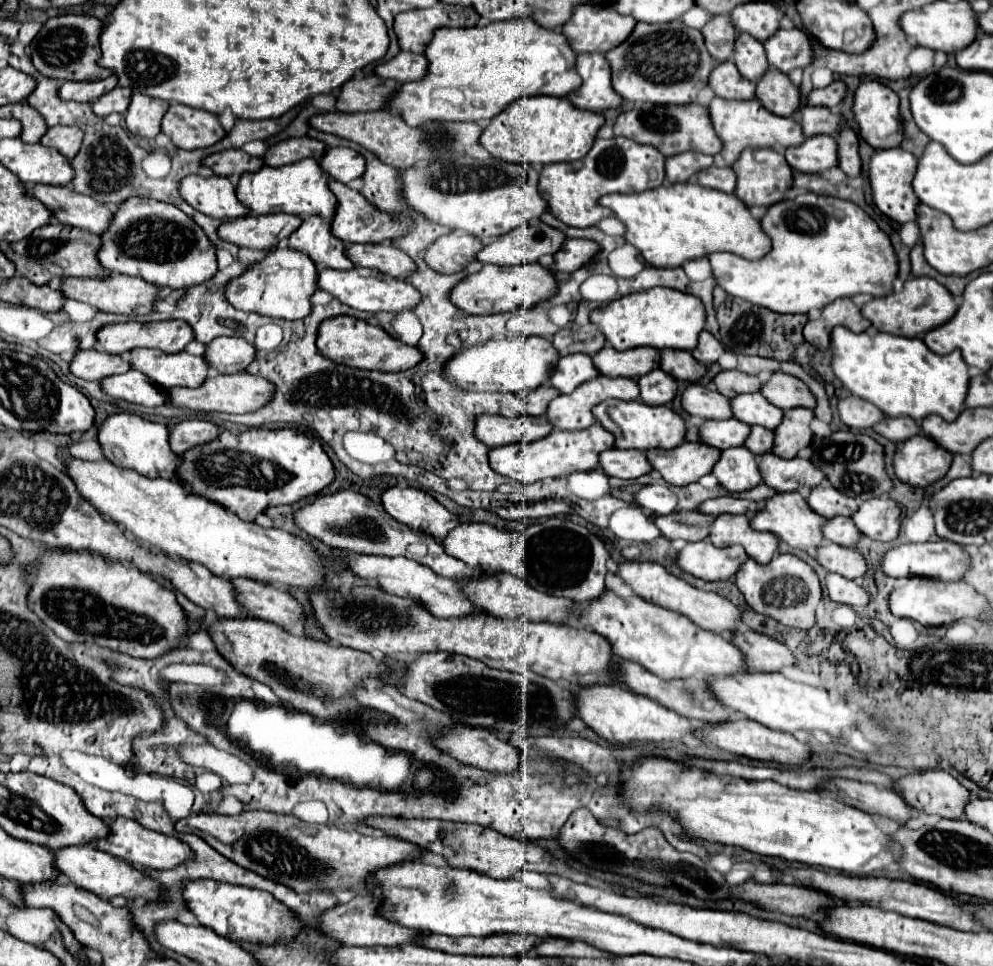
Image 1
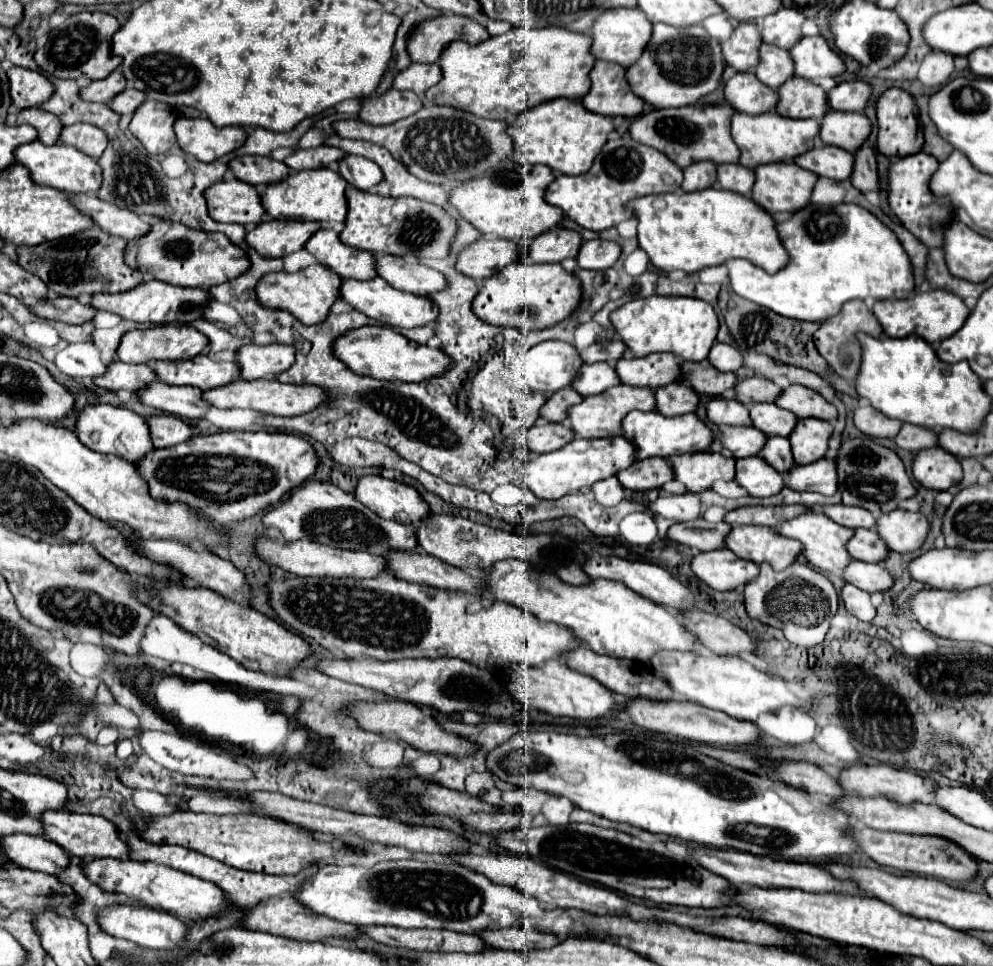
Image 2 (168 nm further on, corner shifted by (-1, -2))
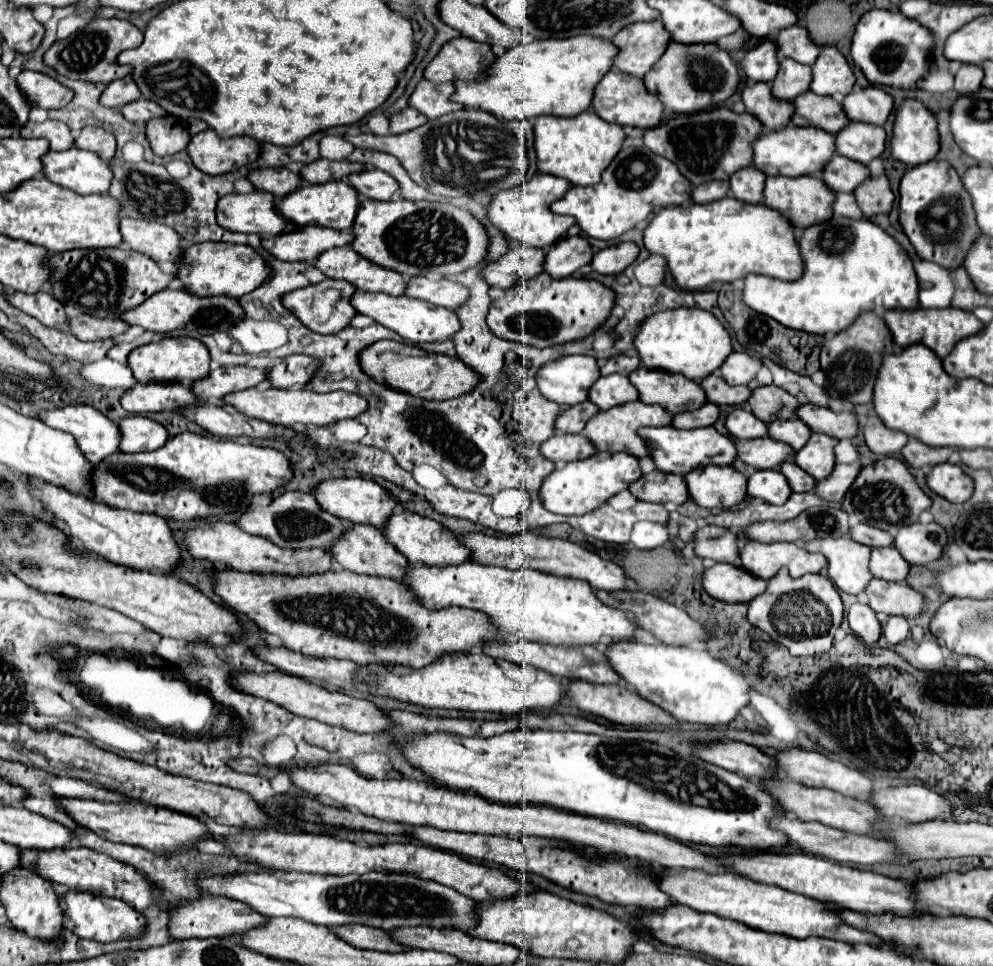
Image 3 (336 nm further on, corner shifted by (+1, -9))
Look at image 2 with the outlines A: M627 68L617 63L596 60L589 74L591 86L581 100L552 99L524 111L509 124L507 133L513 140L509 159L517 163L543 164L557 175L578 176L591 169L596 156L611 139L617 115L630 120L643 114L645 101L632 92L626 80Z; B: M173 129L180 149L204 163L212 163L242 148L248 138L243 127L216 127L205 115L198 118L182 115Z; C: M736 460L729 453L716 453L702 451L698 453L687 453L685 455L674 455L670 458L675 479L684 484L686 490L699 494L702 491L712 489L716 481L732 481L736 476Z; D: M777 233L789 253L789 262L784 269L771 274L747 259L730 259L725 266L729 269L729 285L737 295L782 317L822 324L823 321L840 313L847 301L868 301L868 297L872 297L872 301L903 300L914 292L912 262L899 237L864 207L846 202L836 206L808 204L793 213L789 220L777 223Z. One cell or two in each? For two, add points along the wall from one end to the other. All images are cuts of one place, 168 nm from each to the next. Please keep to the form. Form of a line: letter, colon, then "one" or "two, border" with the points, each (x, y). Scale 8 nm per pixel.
A: two, border (581, 100), (580, 102), (589, 110), (615, 117)
B: one
C: one
D: one

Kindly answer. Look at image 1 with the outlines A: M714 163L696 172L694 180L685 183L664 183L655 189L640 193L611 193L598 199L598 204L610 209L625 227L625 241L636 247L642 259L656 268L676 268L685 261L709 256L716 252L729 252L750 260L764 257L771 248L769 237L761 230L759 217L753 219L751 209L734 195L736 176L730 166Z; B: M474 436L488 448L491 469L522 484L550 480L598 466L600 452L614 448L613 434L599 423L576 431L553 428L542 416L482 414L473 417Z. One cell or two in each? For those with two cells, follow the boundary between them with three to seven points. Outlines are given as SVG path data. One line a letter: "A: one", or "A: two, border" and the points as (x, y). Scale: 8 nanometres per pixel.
A: two, border (694, 179), (699, 185), (733, 194)
B: two, border (553, 428), (545, 435), (530, 442), (509, 442), (488, 448)

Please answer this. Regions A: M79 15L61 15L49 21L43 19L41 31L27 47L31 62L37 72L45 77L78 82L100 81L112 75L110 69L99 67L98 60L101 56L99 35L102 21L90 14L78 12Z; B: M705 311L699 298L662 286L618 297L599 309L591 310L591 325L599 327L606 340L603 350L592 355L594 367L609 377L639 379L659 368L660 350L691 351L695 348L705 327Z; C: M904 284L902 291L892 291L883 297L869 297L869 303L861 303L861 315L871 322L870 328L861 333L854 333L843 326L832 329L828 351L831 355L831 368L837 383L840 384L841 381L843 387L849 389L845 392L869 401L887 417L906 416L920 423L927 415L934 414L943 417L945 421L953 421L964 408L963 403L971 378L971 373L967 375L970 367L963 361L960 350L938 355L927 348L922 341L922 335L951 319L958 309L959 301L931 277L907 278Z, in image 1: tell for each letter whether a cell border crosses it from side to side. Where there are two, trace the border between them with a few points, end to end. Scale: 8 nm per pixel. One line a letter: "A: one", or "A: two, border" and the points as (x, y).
A: one
B: two, border (606, 344), (608, 343), (619, 350), (634, 346), (654, 346), (659, 350)
C: two, border (871, 327), (891, 334), (921, 338)

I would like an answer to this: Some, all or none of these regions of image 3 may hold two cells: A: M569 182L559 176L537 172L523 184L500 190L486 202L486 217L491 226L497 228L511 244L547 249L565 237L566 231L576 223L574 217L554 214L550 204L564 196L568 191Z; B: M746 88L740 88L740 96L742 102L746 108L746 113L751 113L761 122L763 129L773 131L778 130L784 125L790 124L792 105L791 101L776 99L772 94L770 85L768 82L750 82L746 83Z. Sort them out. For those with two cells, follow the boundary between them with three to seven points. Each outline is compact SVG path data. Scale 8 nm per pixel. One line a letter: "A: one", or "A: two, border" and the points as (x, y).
A: one
B: one

